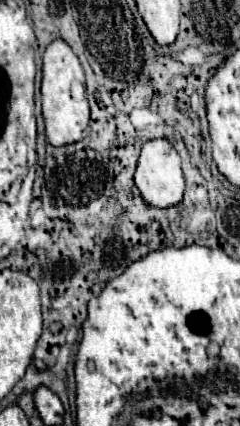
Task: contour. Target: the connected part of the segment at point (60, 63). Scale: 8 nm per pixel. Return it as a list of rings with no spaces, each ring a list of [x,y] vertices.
[[[56,39],[46,47],[44,67],[42,67],[42,115],[46,127],[46,139],[54,147],[70,145],[82,139],[82,131],[90,121],[90,109],[86,101],[86,85],[84,85],[84,69],[74,55],[74,51],[62,41]]]

